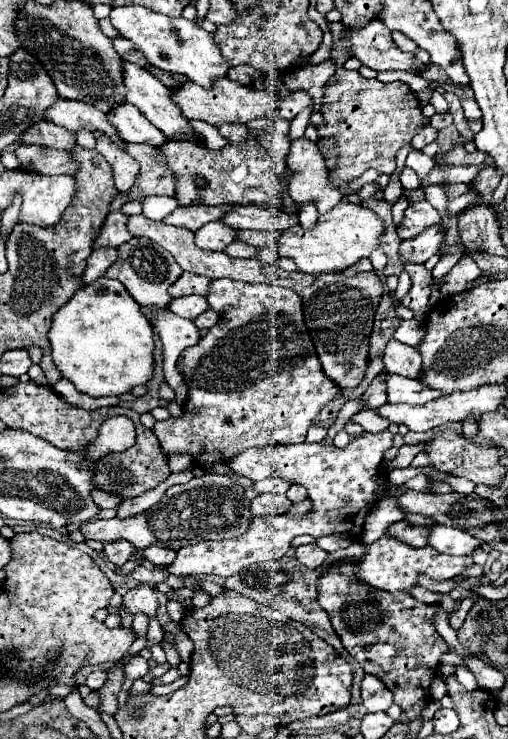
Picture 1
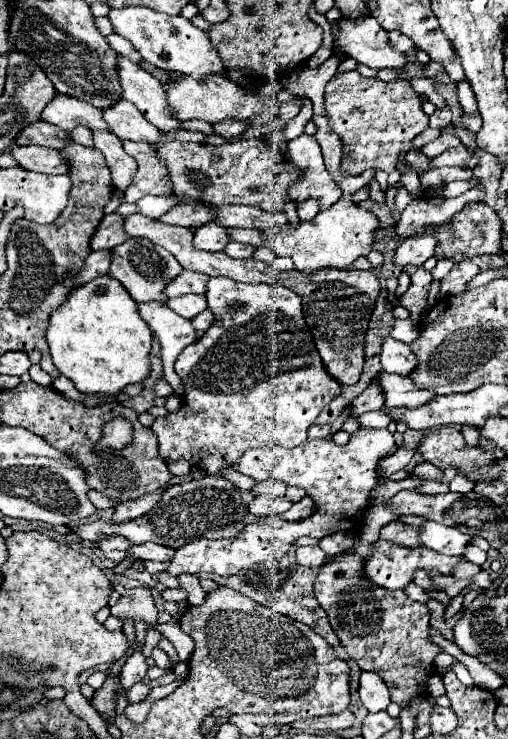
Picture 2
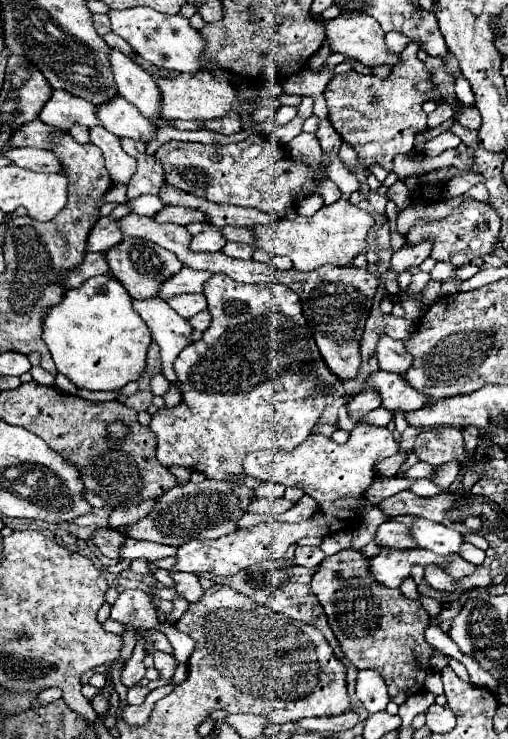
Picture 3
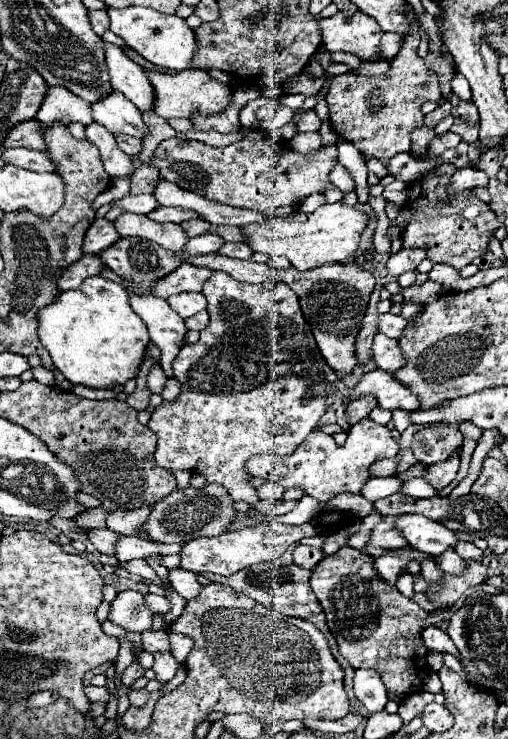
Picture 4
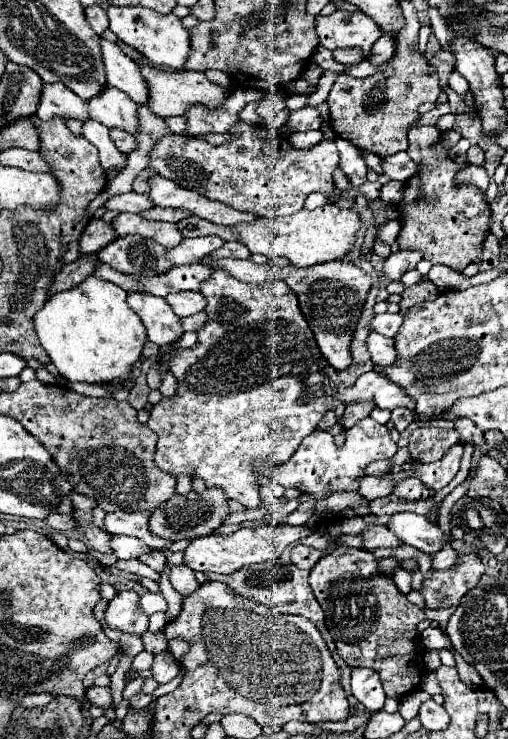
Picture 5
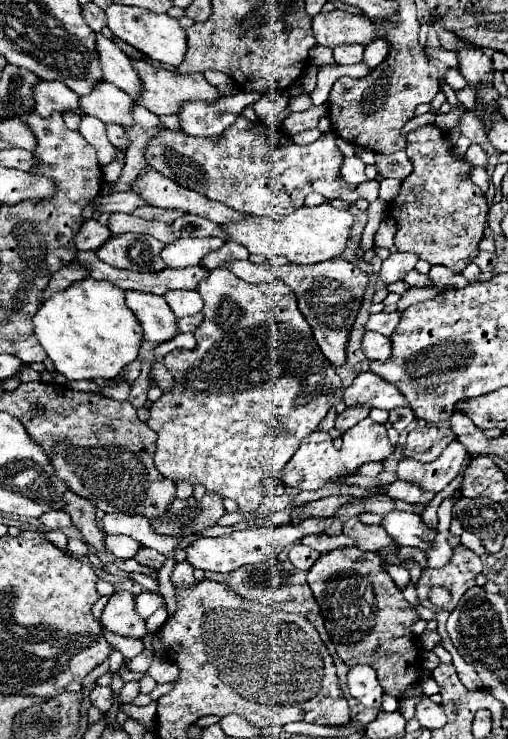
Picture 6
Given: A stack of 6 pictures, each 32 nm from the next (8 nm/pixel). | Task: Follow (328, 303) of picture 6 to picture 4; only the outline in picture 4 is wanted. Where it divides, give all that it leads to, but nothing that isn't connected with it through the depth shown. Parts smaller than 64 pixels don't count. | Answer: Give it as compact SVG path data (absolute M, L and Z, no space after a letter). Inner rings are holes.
M202 254L202 256L184 256L188 264L198 268L208 268L212 272L222 270L230 274L234 280L249 284L261 284L263 282L284 282L288 284L300 298L300 306L304 312L306 322L312 328L312 334L316 338L316 344L328 362L328 366L338 374L346 376L352 374L352 370L358 366L356 360L356 336L362 328L362 320L370 302L370 294L376 286L376 278L366 272L364 268L348 262L348 264L324 264L320 268L300 272L296 268L276 270L270 264L254 262L254 260L236 260L220 254Z

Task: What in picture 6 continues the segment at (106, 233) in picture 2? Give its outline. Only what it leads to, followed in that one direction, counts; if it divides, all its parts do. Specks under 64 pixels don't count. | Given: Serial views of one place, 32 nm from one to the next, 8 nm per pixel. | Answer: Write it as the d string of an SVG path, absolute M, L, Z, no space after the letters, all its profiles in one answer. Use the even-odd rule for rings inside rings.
M88 220L84 228L80 230L80 236L76 238L76 248L78 250L98 250L110 238L112 238L112 232L106 224L100 224L98 220Z

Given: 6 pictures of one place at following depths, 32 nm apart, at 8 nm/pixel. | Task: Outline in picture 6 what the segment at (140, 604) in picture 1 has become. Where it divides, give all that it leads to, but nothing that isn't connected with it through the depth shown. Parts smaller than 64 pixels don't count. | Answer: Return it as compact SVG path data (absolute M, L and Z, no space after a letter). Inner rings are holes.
M116 592L106 604L100 622L104 630L120 636L144 638L146 634L146 620L136 612L136 596L130 592Z

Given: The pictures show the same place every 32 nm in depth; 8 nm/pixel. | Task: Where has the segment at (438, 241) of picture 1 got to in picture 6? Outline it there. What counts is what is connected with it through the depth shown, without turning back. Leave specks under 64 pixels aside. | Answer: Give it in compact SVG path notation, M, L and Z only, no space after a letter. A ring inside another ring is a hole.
M396 252L396 254L390 254L384 264L382 264L382 270L380 270L380 278L386 282L386 284L392 284L392 282L398 282L404 278L406 272L410 272L416 262L418 262L418 254L414 252Z

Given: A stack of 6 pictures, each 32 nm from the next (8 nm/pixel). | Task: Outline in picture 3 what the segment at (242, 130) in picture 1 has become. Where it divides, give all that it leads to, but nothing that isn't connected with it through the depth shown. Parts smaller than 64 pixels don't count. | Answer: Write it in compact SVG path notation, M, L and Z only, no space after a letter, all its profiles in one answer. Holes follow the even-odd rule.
M226 116L224 120L208 120L208 122L204 122L204 124L206 124L208 130L218 132L218 134L224 134L224 136L238 134L238 132L244 128L242 120L236 118L236 116Z

